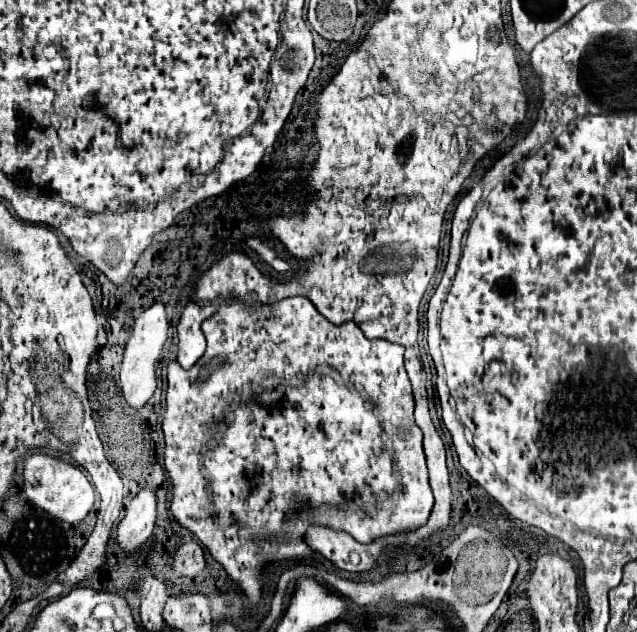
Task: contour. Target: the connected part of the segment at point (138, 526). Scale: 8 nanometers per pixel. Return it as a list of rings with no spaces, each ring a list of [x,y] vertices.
[[[153,489],[139,491],[131,505],[127,507],[125,517],[121,519],[115,539],[123,553],[133,555],[139,551],[145,541],[149,539],[153,527],[155,527],[155,515],[157,515],[157,497]]]

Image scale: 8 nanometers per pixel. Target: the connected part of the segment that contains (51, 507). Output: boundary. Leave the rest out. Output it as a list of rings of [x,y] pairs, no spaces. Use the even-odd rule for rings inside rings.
[[[43,453],[27,455],[23,469],[23,491],[33,505],[71,525],[85,521],[95,503],[95,491],[79,467]]]

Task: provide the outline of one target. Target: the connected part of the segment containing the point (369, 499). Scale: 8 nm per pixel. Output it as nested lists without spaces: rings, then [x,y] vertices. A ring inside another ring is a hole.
[[[289,297],[289,299],[283,299],[273,305],[263,305],[263,303],[249,305],[241,299],[227,299],[225,303],[219,305],[219,309],[209,319],[203,321],[203,333],[207,339],[207,349],[205,349],[203,357],[189,371],[183,369],[177,361],[171,361],[167,367],[169,387],[167,387],[167,411],[163,417],[163,433],[165,433],[165,445],[167,445],[165,447],[165,469],[173,483],[171,513],[177,519],[177,523],[181,527],[185,527],[187,531],[191,531],[199,539],[199,543],[209,549],[211,557],[229,571],[231,579],[239,585],[239,589],[245,593],[245,597],[251,603],[257,603],[261,599],[263,583],[260,578],[262,578],[262,568],[266,562],[296,557],[307,558],[315,553],[304,542],[304,535],[309,525],[327,525],[335,531],[349,533],[353,539],[357,539],[361,543],[373,543],[379,537],[411,533],[417,527],[427,523],[431,509],[433,509],[433,493],[431,493],[429,479],[427,479],[427,465],[425,465],[425,455],[423,455],[423,433],[417,427],[414,419],[415,399],[407,371],[403,367],[403,351],[405,349],[401,345],[385,341],[385,339],[369,341],[363,335],[363,331],[351,321],[333,325],[325,317],[321,317],[315,311],[313,303],[309,303],[309,299],[305,299],[305,297]],[[221,353],[225,355],[227,361],[219,367]],[[205,443],[209,443],[209,451],[203,455],[203,469],[205,469],[205,473],[203,473],[201,471],[201,451],[205,451]],[[393,459],[397,459],[397,471],[395,471]]]

